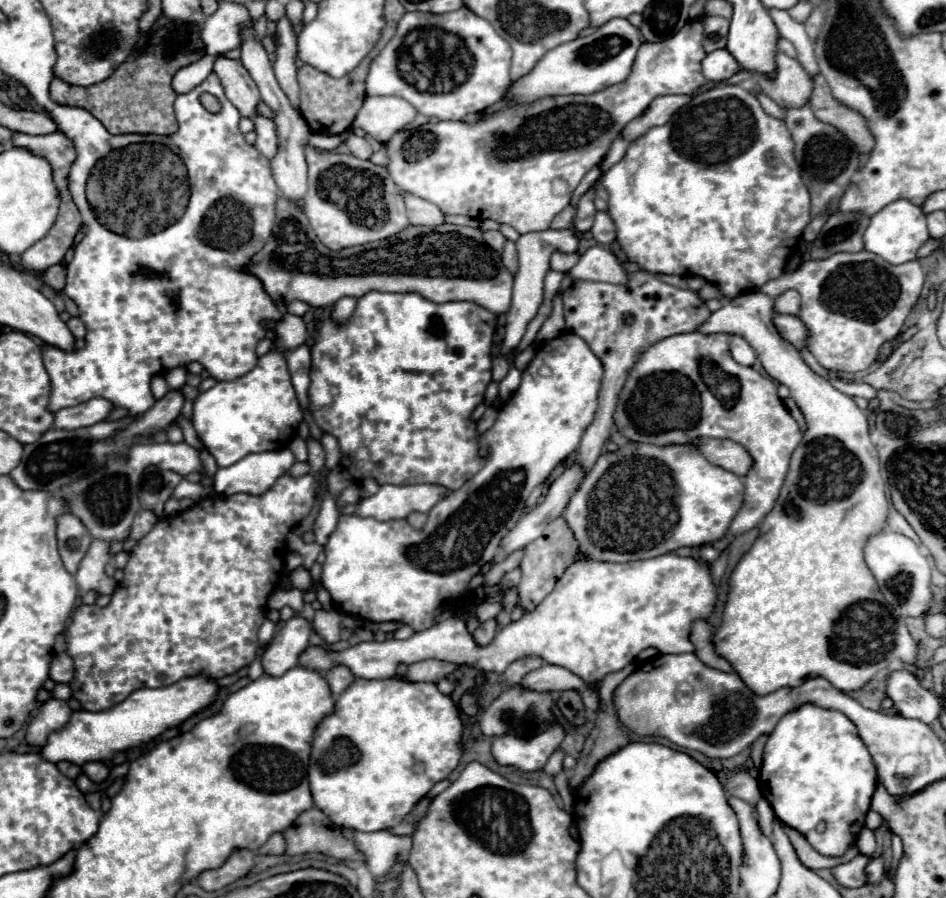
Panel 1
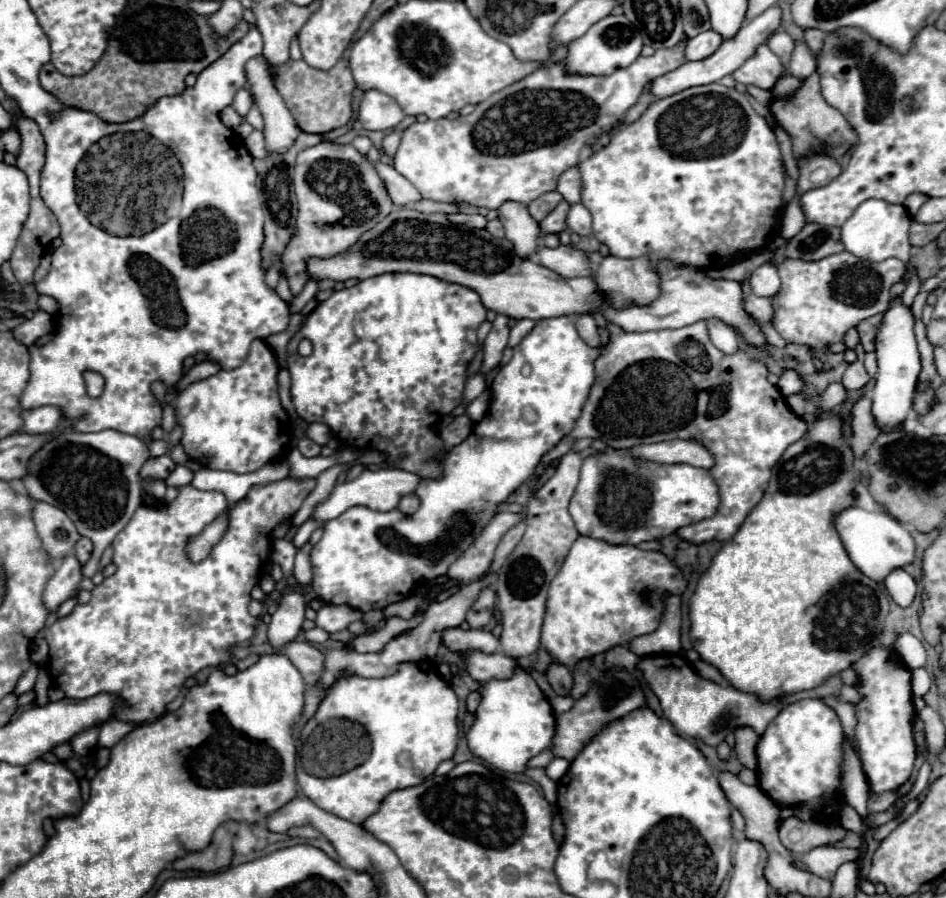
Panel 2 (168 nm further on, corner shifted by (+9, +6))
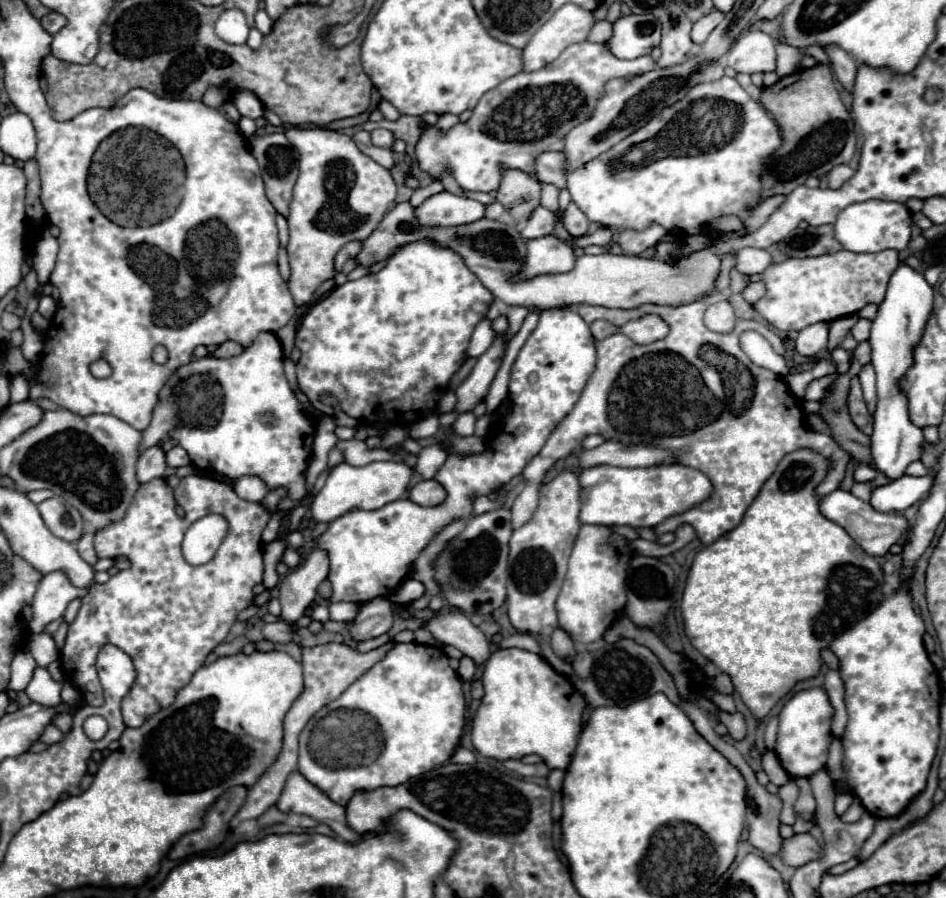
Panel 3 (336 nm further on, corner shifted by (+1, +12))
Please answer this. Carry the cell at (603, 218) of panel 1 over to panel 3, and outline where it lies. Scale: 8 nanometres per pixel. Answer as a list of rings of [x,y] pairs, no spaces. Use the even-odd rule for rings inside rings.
[[[571,202],[571,204],[567,206],[567,210],[563,212],[563,224],[565,224],[565,228],[567,228],[567,232],[569,232],[571,236],[583,236],[583,234],[587,234],[587,224],[589,224],[589,220],[587,220],[585,214]]]

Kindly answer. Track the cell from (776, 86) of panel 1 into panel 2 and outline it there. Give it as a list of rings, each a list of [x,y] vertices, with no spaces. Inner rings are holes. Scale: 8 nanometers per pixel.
[[[761,44],[739,70],[733,72],[733,78],[745,86],[757,86],[763,90],[773,90],[783,74],[783,62],[779,62],[779,56],[771,52],[767,44]]]

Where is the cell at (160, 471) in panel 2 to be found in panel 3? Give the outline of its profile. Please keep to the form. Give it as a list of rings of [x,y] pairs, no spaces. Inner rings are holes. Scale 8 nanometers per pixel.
[[[173,446],[167,452],[167,464],[169,466],[187,466],[187,464],[191,464],[191,460],[189,460],[187,452],[181,446]]]

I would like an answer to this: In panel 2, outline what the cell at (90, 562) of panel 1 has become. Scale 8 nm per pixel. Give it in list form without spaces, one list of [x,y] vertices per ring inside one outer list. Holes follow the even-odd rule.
[[[73,554],[63,558],[59,570],[47,582],[47,588],[43,594],[43,602],[51,612],[55,612],[61,602],[71,598],[75,594],[75,590],[93,590],[93,582],[87,576],[83,576],[81,568],[83,566],[79,566],[79,562],[75,562]]]

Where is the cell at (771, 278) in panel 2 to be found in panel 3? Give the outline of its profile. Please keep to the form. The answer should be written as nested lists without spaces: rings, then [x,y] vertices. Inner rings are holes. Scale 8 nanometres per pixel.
[[[741,248],[735,260],[735,268],[747,276],[751,274],[761,274],[769,264],[773,264],[771,254],[767,250],[759,250],[759,248]]]

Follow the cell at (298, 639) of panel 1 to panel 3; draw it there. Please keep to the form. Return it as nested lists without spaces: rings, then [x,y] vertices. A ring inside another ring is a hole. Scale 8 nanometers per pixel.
[[[313,548],[303,564],[293,568],[281,584],[279,584],[279,600],[281,600],[281,618],[287,622],[297,622],[305,610],[311,606],[317,586],[329,574],[329,560],[323,548]]]

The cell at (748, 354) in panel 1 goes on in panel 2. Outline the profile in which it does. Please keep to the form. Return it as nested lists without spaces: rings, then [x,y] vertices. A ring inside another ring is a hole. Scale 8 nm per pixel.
[[[707,320],[707,328],[709,328],[709,336],[711,342],[725,354],[735,354],[735,350],[739,350],[739,340],[737,340],[737,332],[723,324],[721,320]]]

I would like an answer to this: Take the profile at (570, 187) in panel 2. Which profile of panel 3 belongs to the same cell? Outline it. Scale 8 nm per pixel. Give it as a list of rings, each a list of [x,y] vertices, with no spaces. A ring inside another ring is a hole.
[[[543,152],[535,160],[535,176],[545,184],[565,188],[565,156],[561,152]]]

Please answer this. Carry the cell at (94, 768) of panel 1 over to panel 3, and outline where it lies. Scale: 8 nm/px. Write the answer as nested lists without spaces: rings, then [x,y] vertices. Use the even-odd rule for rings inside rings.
[[[53,724],[45,726],[45,730],[43,730],[41,736],[39,736],[39,740],[45,742],[45,744],[55,744],[55,742],[59,742],[61,738],[63,738],[63,732],[61,732],[59,728],[55,728]]]

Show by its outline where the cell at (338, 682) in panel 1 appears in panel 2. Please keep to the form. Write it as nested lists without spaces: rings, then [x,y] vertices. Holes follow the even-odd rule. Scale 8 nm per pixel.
[[[289,642],[283,654],[297,666],[307,686],[311,682],[319,682],[319,674],[323,674],[323,652],[309,642]]]

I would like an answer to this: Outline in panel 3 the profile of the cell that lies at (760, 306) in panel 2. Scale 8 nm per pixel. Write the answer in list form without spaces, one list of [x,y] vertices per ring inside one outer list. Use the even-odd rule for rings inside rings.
[[[749,282],[741,294],[743,294],[745,302],[755,304],[763,296],[763,292],[765,292],[765,284],[763,282]]]

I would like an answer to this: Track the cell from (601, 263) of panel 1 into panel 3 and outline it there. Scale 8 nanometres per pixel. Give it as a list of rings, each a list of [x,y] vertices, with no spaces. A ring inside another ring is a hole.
[[[549,234],[527,242],[527,254],[523,258],[523,264],[519,272],[511,276],[511,280],[519,282],[519,280],[531,280],[543,274],[569,272],[573,266],[575,266],[573,248],[567,242]]]

